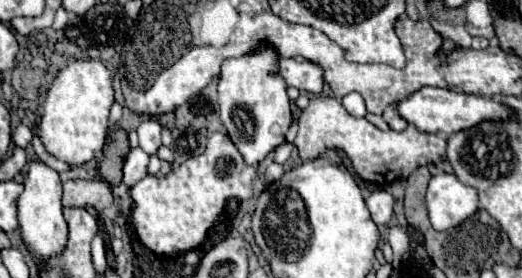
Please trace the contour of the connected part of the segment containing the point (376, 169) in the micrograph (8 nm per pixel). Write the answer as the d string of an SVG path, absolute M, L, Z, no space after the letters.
M313 97L309 107L301 113L297 119L297 137L295 147L299 151L299 157L303 161L321 157L327 149L341 149L357 175L363 181L377 183L377 185L389 185L395 179L405 179L413 173L413 169L429 163L441 163L445 161L445 147L447 141L439 135L421 133L415 125L407 125L405 131L381 131L367 119L357 119L345 111L345 107L331 97Z

